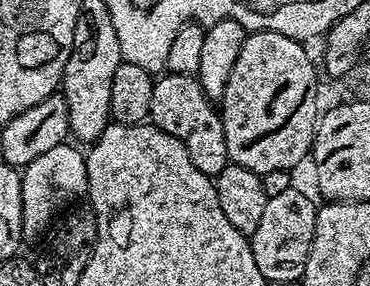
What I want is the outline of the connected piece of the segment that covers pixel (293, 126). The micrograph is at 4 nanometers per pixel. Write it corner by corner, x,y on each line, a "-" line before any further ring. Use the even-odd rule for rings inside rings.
256,31
247,34
232,71
228,75
224,97
219,102
219,115
224,125
224,139
231,162
263,176
268,172
292,171
313,150
317,134
318,83
314,65
299,40
275,31

